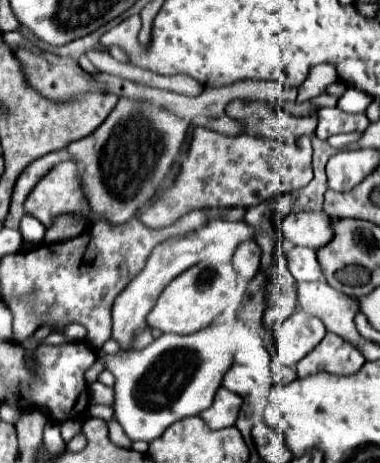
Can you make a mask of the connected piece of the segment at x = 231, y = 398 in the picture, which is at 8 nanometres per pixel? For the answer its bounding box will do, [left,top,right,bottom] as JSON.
[199,387,243,429]

